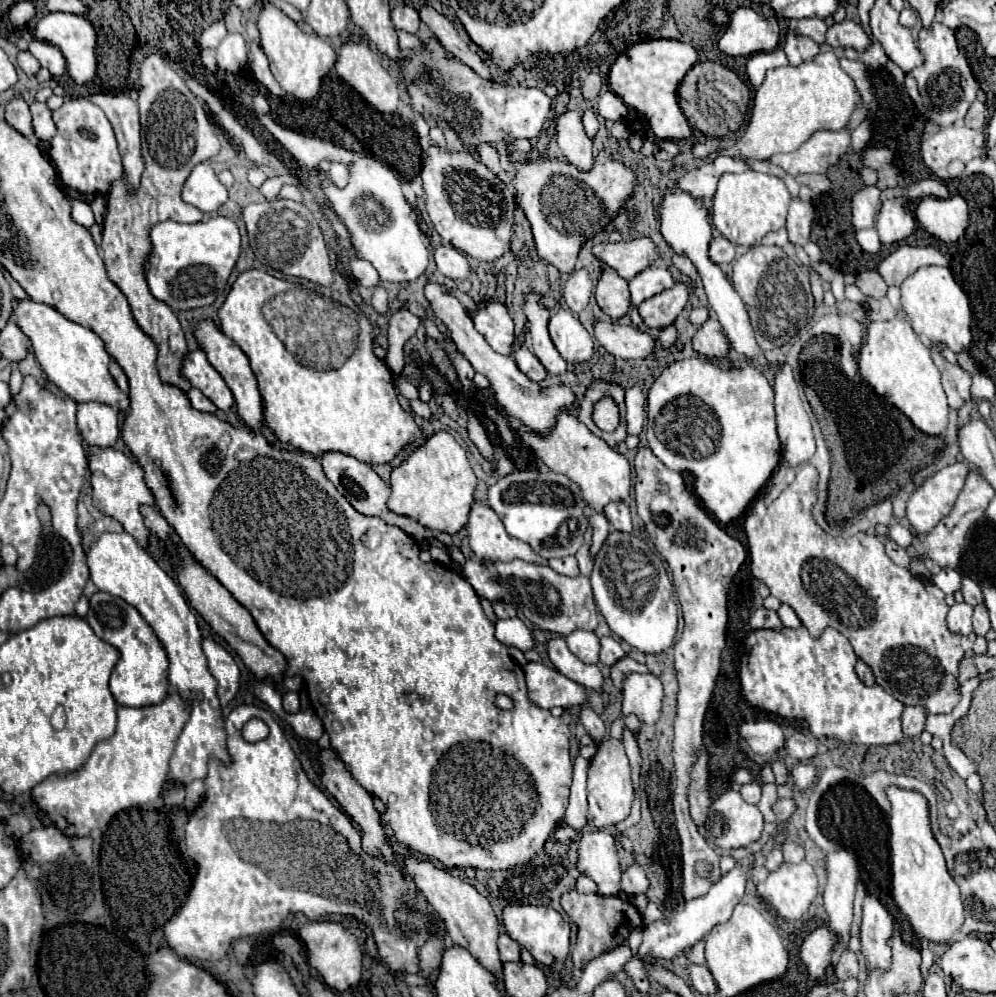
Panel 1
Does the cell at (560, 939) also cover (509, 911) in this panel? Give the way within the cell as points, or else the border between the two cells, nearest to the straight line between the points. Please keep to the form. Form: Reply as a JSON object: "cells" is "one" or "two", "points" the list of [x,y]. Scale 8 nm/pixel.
{"cells":"one","points":[[540,919]]}

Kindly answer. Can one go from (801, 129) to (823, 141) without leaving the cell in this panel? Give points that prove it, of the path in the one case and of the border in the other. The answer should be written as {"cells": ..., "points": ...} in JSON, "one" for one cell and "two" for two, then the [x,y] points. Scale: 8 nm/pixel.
{"cells":"two","points":[[767,161],[774,154],[795,152],[816,132],[822,130],[835,132],[847,129]]}

